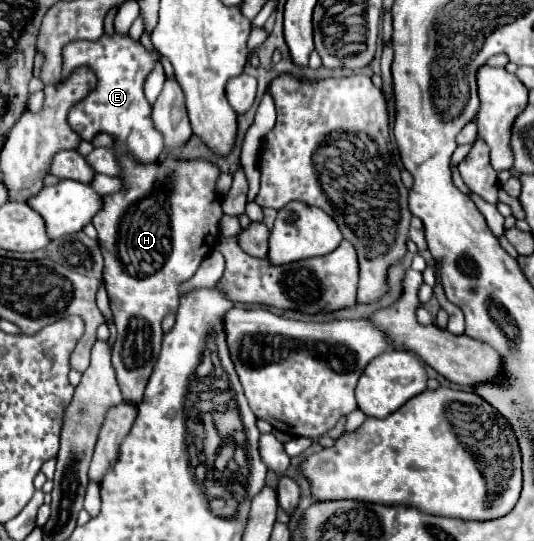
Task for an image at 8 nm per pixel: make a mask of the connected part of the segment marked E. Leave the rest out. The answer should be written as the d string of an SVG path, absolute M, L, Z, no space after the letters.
M114 32L112 36L104 34L96 42L74 40L64 46L60 82L66 82L70 74L82 66L92 68L96 76L96 86L90 90L90 94L70 108L68 126L86 142L92 142L94 136L100 132L120 132L120 146L116 146L114 150L98 150L96 154L90 154L86 158L86 162L96 168L98 174L118 174L118 164L114 156L124 150L128 150L136 158L142 158L144 162L154 162L160 156L164 134L152 124L152 106L144 96L144 82L154 66L160 64L160 58L162 56L158 52L146 50L142 42L132 40L130 34L120 32Z

